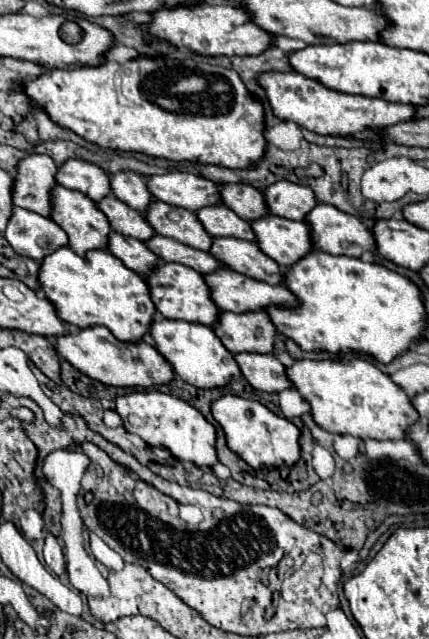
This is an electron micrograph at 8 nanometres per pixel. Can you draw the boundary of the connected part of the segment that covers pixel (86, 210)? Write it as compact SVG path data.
M56 186L52 190L52 220L64 228L64 232L70 238L70 248L78 254L78 256L86 256L88 250L104 250L108 246L108 236L112 232L110 222L106 218L106 214L96 206L94 200L90 200L86 194L76 192L76 190L68 190L64 186Z

